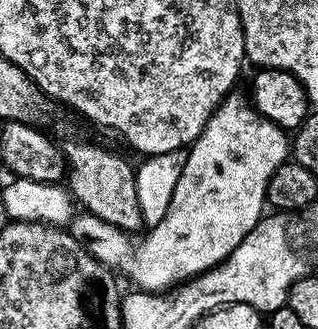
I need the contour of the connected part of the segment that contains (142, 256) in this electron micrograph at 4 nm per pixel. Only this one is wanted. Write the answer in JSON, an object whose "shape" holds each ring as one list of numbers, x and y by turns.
{"shape":[[239,93,228,94,219,103,199,139,191,143,183,160,177,188,173,188,169,208,163,211,163,219,150,227,136,246,131,239,134,237,128,231,105,224,105,220,97,216,79,212,72,217,69,233,75,237,77,244,81,244,81,248,88,250,98,262,104,263,108,271,115,273,116,270,124,274,132,282,132,287,148,292,167,292,198,274,204,274,206,270,212,270,218,262,227,259,229,252,233,252,233,248,237,248,237,244,241,244,241,240,245,240,259,219,264,217,267,185,273,172,277,172,277,168,288,161,289,138,280,126,255,109,246,93]]}

